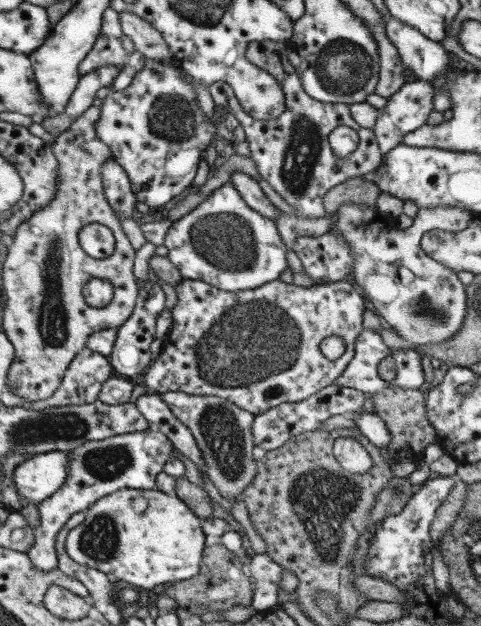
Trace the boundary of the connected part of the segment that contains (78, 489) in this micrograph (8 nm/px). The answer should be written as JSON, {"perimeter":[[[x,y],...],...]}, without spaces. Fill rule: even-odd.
{"perimeter":[[[137,430],[119,436],[109,436],[103,440],[89,440],[73,450],[67,450],[67,478],[65,484],[49,498],[37,502],[39,526],[33,528],[33,544],[25,550],[29,566],[37,572],[49,574],[57,570],[55,538],[71,514],[87,512],[99,498],[125,490],[153,490],[157,474],[163,472],[163,464],[171,458],[171,442],[159,430]]]}

